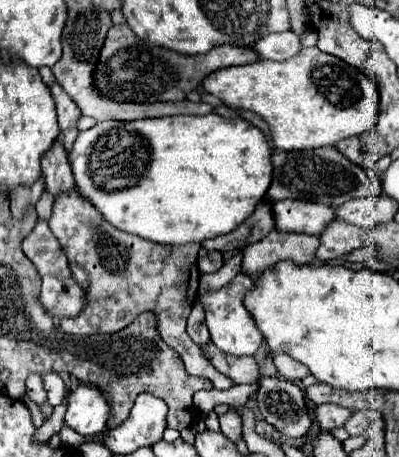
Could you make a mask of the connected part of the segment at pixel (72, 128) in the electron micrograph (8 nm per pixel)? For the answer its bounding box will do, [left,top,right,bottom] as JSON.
[51,85,81,153]

